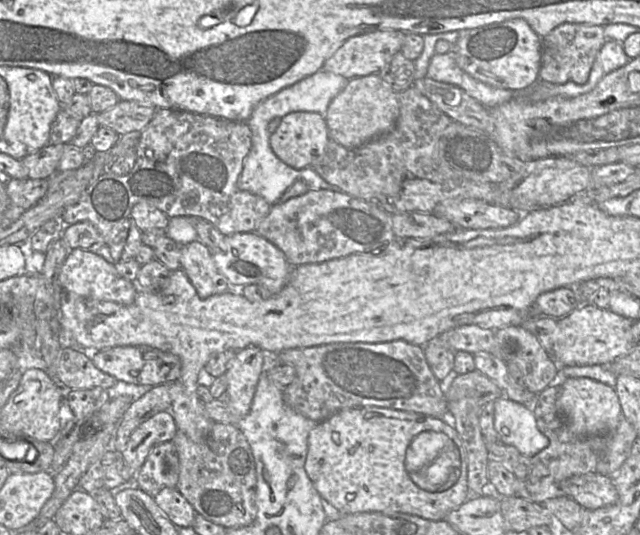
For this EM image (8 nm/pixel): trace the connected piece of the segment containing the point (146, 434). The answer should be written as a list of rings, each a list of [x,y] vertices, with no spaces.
[[[161,411],[142,422],[130,435],[122,451],[125,467],[133,481],[155,445],[172,441],[178,428],[168,411]]]

